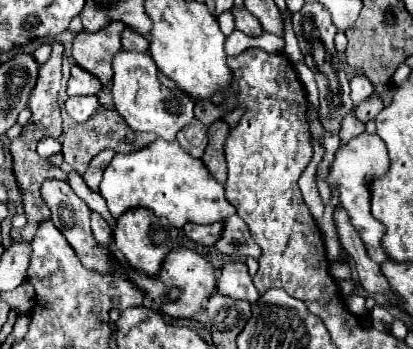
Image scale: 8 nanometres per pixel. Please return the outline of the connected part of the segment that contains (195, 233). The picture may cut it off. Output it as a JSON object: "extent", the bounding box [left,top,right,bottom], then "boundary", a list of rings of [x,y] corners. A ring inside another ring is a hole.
{"extent":[184,223,222,245],"boundary":[[[186,223],[184,225],[184,233],[202,245],[212,245],[216,243],[216,239],[220,237],[222,231],[222,223],[210,223],[210,225],[196,225],[196,223]]]}

